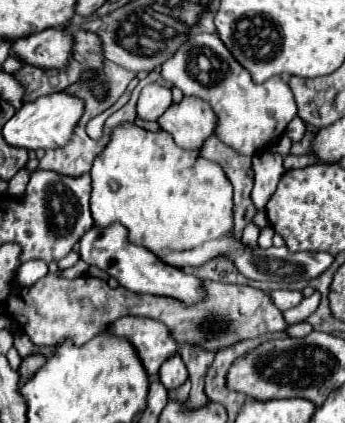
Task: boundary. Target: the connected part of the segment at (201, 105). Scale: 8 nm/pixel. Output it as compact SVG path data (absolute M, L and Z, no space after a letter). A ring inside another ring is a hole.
M184 97L182 103L170 105L158 123L182 149L202 149L204 141L214 135L218 117L206 101Z

